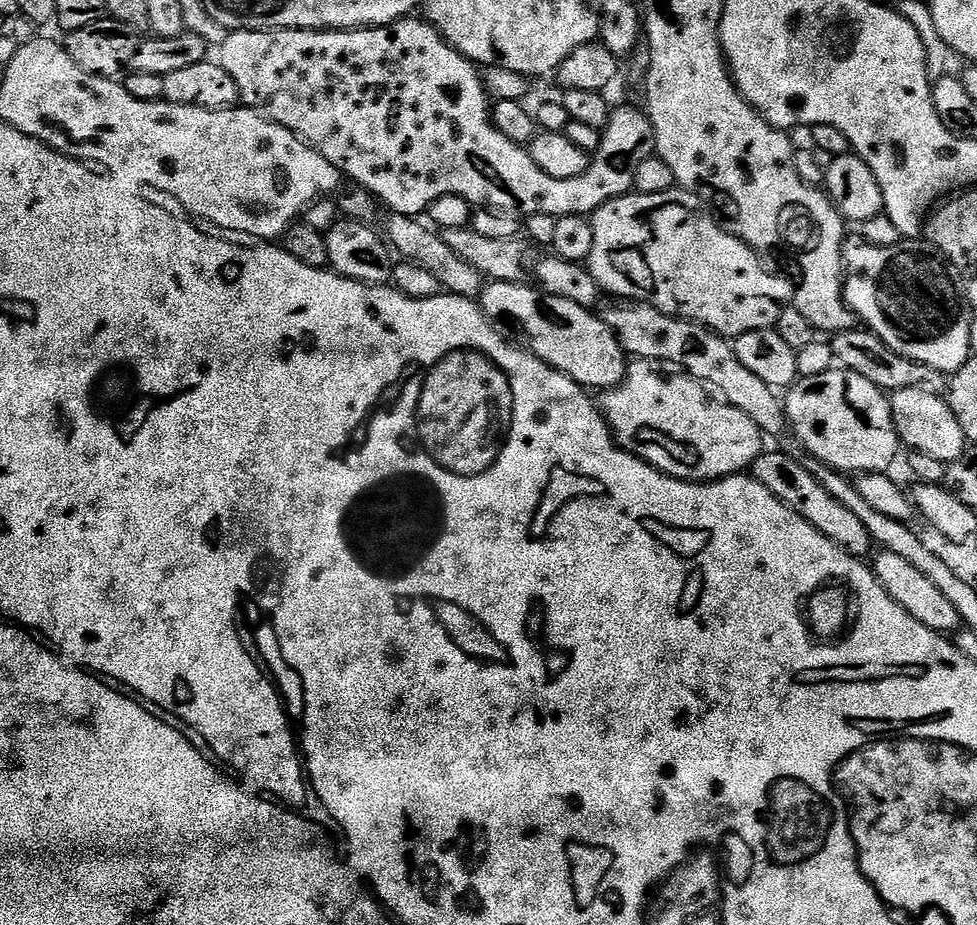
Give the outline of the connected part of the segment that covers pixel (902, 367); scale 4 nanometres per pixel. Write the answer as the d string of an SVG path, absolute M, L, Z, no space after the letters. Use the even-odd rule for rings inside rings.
M867 330L838 332L831 337L830 343L839 367L870 378L870 382L874 382L874 386L884 389L885 393L891 394L907 388L925 388L941 394L948 391L949 381L946 379L945 373L934 370L925 364L914 362L910 358L890 350L890 346L886 346L886 342L879 340L872 332Z

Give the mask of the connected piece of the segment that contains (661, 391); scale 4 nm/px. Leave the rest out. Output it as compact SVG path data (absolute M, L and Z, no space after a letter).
M633 359L624 381L603 393L602 411L620 447L639 456L659 472L665 472L667 476L693 482L711 482L751 469L752 463L765 451L766 437L750 417L742 414L742 410L719 399L711 400L708 395L709 389L687 372L669 370L657 360Z

